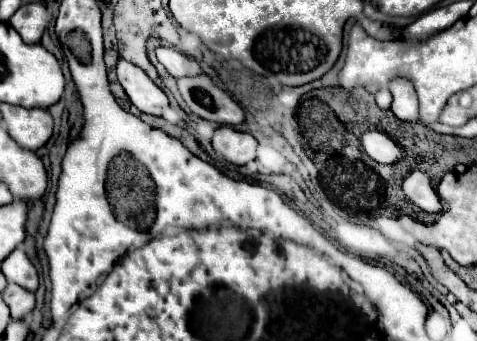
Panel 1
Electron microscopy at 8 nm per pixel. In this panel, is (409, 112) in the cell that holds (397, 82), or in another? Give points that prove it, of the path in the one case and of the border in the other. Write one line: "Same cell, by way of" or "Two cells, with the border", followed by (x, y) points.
Same cell, by way of (404, 97)

